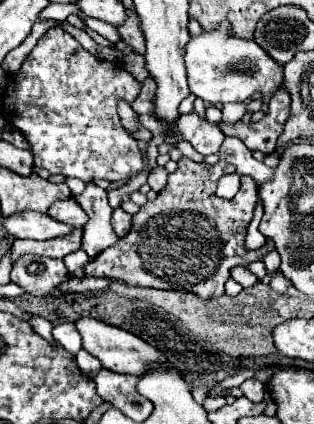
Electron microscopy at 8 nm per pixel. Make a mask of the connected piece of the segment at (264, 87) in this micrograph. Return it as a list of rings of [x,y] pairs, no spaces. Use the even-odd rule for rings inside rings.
[[[217,24],[217,28],[203,30],[199,36],[189,38],[183,60],[187,66],[189,90],[213,106],[247,102],[253,96],[273,96],[273,90],[283,82],[281,66],[253,40],[233,36],[233,32],[229,32],[229,24]]]

